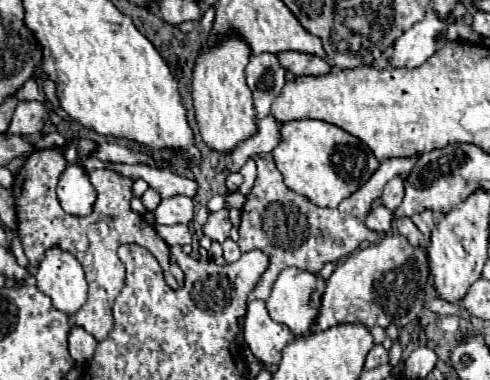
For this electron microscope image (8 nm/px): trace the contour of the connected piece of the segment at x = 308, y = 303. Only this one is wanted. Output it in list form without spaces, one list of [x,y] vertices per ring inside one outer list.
[[[286,267],[274,281],[272,293],[266,301],[270,317],[278,323],[286,323],[294,335],[306,335],[312,329],[314,317],[318,317],[322,289],[324,289],[324,281],[316,273],[308,273],[298,267]]]

